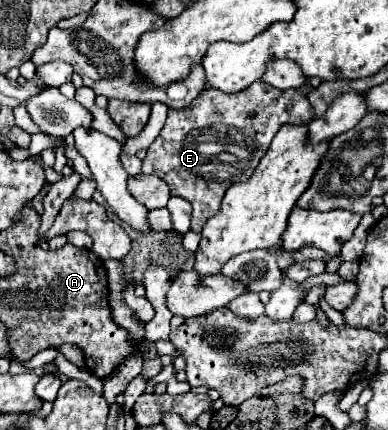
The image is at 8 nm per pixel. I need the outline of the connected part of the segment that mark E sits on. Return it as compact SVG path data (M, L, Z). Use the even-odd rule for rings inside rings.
M262 80L254 82L250 88L246 88L242 92L234 92L234 94L224 94L214 88L206 88L192 102L192 106L188 106L184 110L172 110L172 108L168 110L168 118L166 118L166 124L164 124L158 140L154 140L150 144L148 154L142 160L142 172L156 174L158 178L162 178L168 184L172 196L180 196L192 204L192 208L194 208L192 230L200 232L202 226L206 224L206 220L220 210L224 192L232 184L244 182L254 174L258 162L266 154L278 128L284 124L308 124L314 118L310 108L312 108L310 102L306 104L306 96L300 90L278 90Z

